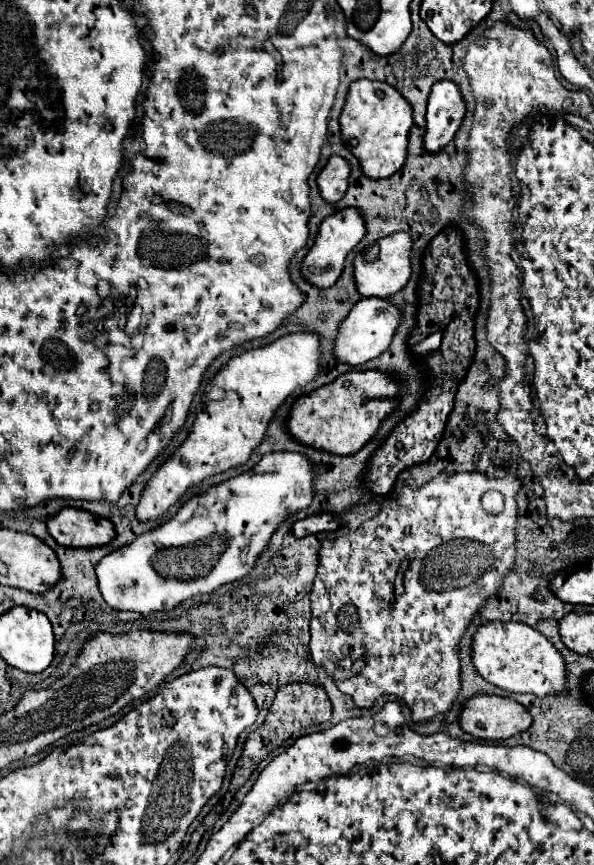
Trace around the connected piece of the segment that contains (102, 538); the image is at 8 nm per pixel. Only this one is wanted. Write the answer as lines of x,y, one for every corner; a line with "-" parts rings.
66,507
46,519
48,533
62,547
98,547
114,539
114,525
90,511

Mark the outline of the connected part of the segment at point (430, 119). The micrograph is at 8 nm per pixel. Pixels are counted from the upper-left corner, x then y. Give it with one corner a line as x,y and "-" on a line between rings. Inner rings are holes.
438,81
432,85
426,109
424,151
438,153
444,149
458,131
466,107
460,91
452,81

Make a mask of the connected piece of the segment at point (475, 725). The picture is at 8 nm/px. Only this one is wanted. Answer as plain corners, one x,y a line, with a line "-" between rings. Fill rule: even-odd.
474,695
460,709
460,727
480,739
506,739
530,727
532,717
518,701
498,695

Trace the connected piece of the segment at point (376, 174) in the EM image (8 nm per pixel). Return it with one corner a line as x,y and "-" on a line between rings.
370,79
354,81
348,87
344,111
340,113
338,121
340,121
342,141
348,143
348,149
360,161
360,169
366,173
366,177
384,179
384,177
390,177
394,171
398,171
404,165
406,145
408,145
408,131
412,127
412,107
406,103
406,99
394,87
390,87
388,83
370,81

